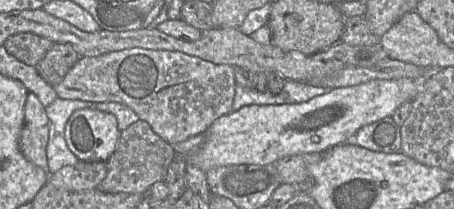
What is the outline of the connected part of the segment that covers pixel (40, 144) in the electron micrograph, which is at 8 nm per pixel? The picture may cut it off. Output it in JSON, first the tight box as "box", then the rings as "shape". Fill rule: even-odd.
{"box":[19,93,49,172],"shape":[[[28,93],[19,148],[28,161],[48,172],[49,119],[45,108],[34,93]]]}

